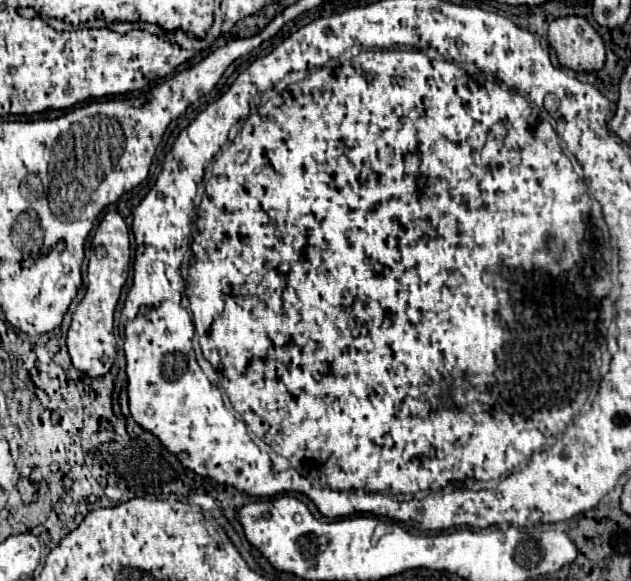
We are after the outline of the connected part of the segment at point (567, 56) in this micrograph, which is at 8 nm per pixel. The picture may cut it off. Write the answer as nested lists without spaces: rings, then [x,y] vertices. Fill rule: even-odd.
[[[581,16],[557,18],[549,24],[549,44],[559,64],[575,72],[601,70],[605,62],[605,44],[595,28]]]

